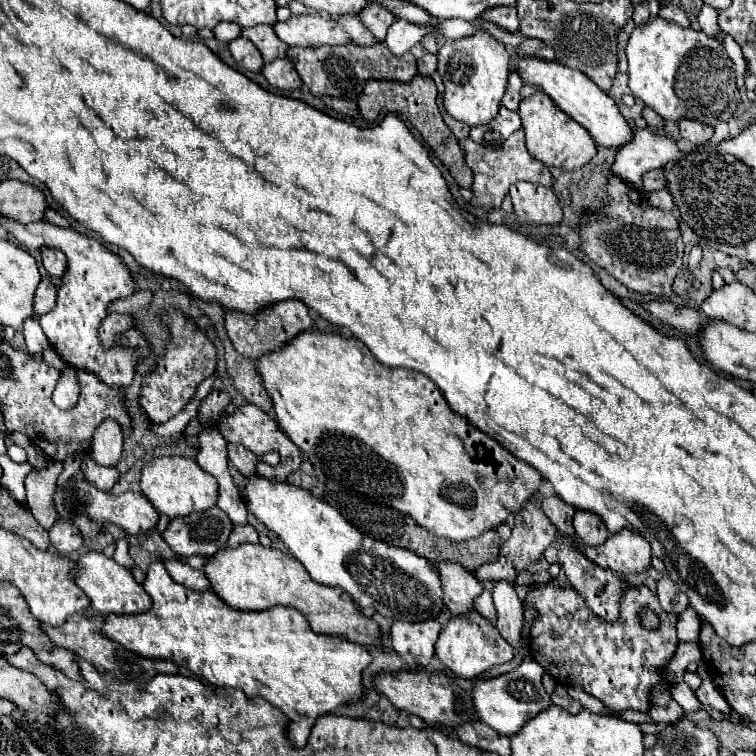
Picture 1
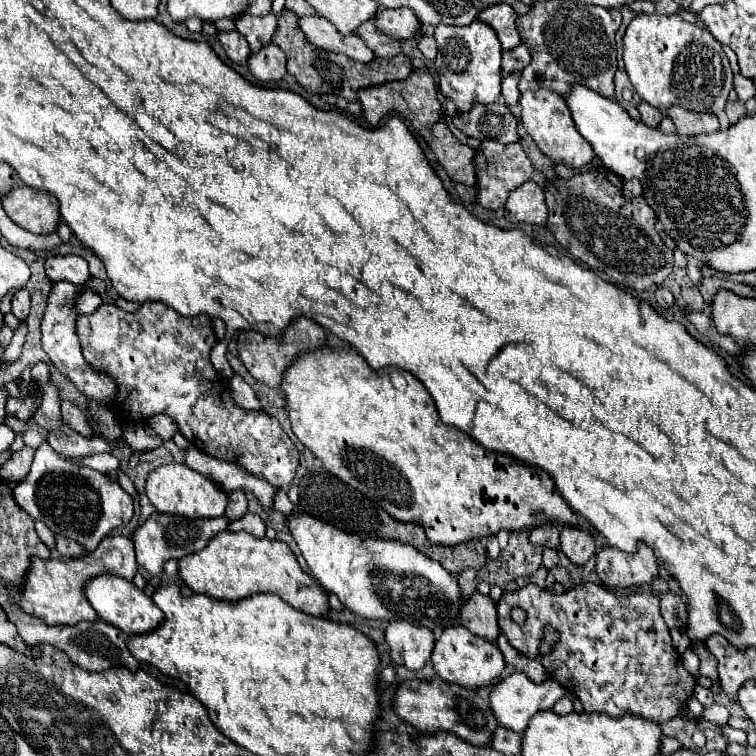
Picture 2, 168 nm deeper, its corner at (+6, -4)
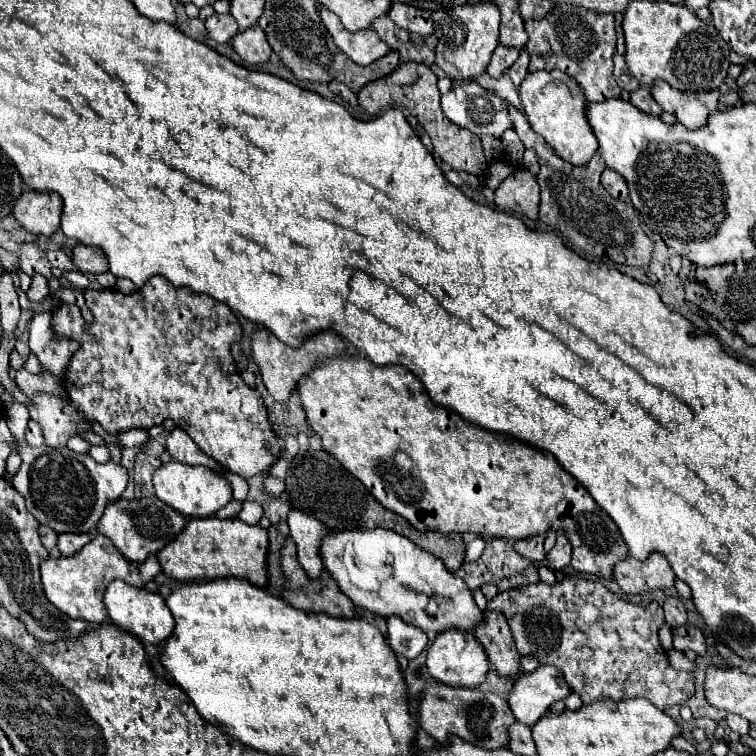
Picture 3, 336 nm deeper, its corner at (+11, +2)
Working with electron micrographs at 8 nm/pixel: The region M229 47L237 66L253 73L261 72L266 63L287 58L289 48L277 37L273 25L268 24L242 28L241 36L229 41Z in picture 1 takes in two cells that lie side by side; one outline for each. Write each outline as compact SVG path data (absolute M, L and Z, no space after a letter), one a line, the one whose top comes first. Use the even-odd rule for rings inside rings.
M261 24L252 28L242 28L241 36L256 45L264 64L278 58L287 58L289 46L277 37L273 25Z
M238 36L233 41L229 41L229 51L237 66L253 73L261 72L264 61L256 45L245 37Z

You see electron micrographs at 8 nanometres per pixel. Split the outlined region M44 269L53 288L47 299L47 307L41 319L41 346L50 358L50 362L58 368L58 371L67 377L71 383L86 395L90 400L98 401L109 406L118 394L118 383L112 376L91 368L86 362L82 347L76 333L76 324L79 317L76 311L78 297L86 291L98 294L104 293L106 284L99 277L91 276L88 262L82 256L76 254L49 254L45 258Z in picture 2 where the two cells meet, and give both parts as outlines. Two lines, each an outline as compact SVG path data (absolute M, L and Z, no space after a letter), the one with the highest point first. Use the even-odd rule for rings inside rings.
M49 254L45 258L44 269L53 284L70 282L74 285L83 285L91 276L88 262L76 254Z
M90 276L83 285L74 285L70 282L58 282L53 284L47 299L47 307L41 319L41 346L50 358L50 362L58 368L58 371L67 377L71 383L86 395L90 400L98 401L109 406L118 394L118 383L112 376L91 368L86 362L82 347L76 333L76 324L79 317L76 311L78 297L86 291L93 291L98 294L104 293L106 284L96 276Z

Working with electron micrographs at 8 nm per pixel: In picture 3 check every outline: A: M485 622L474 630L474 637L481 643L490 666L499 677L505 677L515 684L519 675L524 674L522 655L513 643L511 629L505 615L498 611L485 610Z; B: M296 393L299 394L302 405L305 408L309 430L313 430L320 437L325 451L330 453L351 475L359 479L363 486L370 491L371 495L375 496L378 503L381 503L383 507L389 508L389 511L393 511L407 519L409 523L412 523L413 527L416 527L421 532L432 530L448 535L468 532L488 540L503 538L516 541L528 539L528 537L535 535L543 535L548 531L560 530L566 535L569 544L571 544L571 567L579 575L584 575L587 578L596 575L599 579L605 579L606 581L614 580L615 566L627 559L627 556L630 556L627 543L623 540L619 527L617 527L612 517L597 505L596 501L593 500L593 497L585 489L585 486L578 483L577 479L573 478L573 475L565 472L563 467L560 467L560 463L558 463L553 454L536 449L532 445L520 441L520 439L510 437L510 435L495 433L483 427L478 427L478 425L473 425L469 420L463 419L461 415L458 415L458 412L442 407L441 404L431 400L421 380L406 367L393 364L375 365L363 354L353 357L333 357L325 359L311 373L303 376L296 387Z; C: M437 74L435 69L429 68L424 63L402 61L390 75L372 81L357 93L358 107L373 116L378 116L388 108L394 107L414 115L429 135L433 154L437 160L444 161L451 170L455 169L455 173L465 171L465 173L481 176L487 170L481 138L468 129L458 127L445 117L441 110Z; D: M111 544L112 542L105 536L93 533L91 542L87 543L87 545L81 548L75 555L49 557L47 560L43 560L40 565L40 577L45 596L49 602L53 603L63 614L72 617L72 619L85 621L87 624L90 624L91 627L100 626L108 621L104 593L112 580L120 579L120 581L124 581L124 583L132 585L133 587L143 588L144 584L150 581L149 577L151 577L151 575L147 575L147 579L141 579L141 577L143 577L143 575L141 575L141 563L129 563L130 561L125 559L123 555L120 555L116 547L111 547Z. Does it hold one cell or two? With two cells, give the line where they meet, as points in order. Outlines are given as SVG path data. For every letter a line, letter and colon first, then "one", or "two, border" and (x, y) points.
A: one
B: one
C: one
D: one

